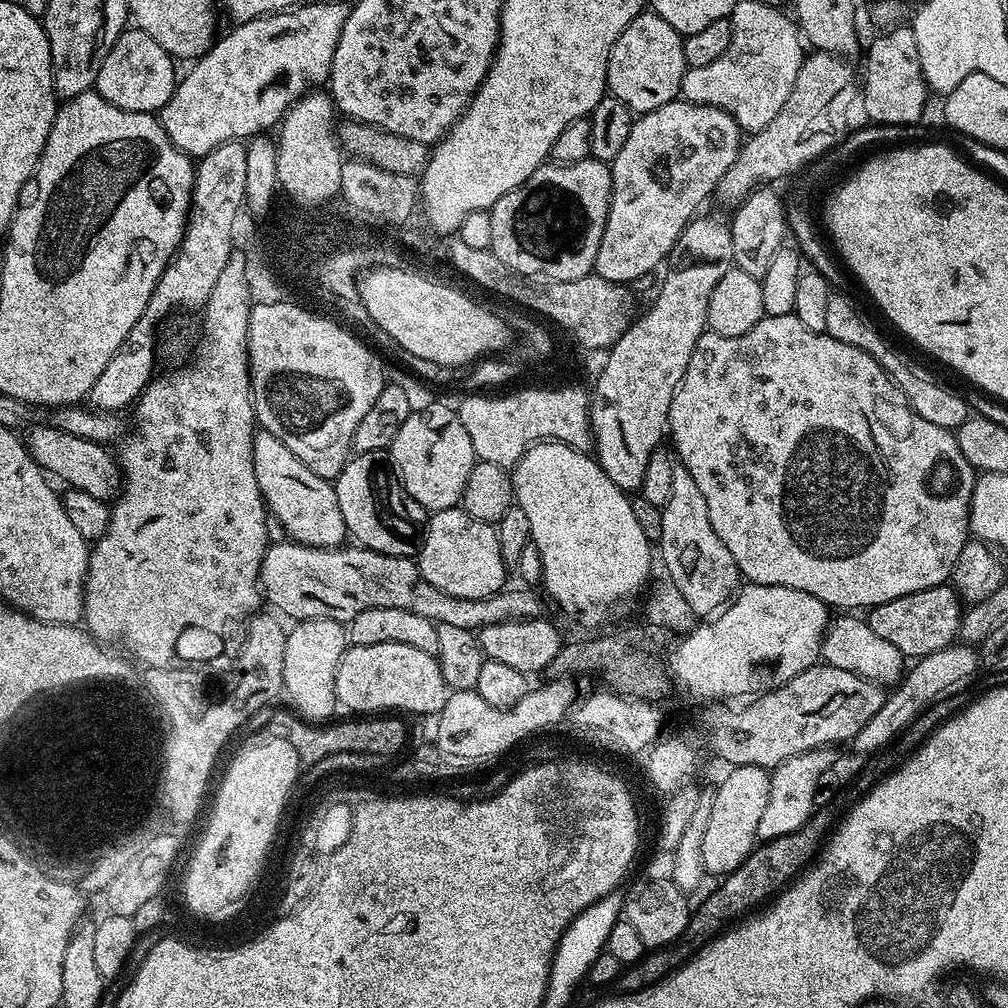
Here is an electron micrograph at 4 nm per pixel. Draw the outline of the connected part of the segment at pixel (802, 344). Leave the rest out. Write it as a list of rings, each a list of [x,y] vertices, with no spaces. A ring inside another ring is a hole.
[[[795,314],[790,316],[765,316],[750,330],[746,330],[746,334],[734,338],[726,338],[717,332],[705,330],[694,346],[694,354],[690,354],[686,374],[682,378],[679,388],[676,389],[676,397],[672,399],[668,418],[670,421],[670,440],[676,443],[674,450],[678,455],[679,463],[684,464],[686,470],[690,470],[694,482],[698,485],[698,490],[702,490],[702,495],[706,497],[706,510],[710,513],[710,526],[714,526],[714,534],[718,534],[718,538],[722,538],[722,546],[726,546],[726,550],[730,550],[740,575],[745,581],[754,584],[765,584],[766,586],[790,586],[794,590],[814,594],[814,598],[818,598],[834,610],[860,610],[856,608],[871,610],[877,608],[879,604],[894,602],[894,598],[902,598],[906,594],[918,594],[918,590],[930,590],[934,586],[945,583],[951,577],[954,566],[958,562],[958,554],[962,554],[962,546],[968,543],[970,539],[968,507],[972,504],[972,491],[976,485],[978,473],[966,460],[966,454],[962,454],[962,450],[956,441],[955,431],[942,426],[934,426],[934,422],[926,422],[926,418],[919,416],[908,404],[900,385],[889,376],[888,371],[873,356],[866,354],[866,350],[862,350],[858,346],[850,346],[846,342],[838,342],[838,338],[830,338],[825,331],[806,330],[806,326],[802,326],[802,322]]]

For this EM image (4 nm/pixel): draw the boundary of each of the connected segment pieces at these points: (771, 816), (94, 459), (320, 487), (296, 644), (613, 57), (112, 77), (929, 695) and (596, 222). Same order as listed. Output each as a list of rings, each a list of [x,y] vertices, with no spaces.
[[[831,747],[816,748],[813,752],[803,752],[786,758],[771,769],[770,802],[762,813],[761,820],[758,821],[758,837],[761,841],[790,834],[812,817],[817,807],[818,778],[822,778],[822,774],[834,763],[836,757],[837,753]]]
[[[49,423],[40,424],[37,428],[29,427],[26,435],[28,453],[36,460],[36,465],[44,469],[49,477],[57,476],[65,480],[69,489],[85,491],[96,499],[108,502],[119,493],[122,487],[120,465],[117,457],[107,452],[103,443],[96,443],[74,434],[66,433]]]
[[[257,431],[252,440],[254,454],[254,478],[258,478],[258,490],[264,496],[265,505],[278,523],[284,527],[289,541],[311,548],[338,548],[345,543],[346,529],[342,510],[338,510],[338,494],[329,481],[310,470],[274,434]]]
[[[302,620],[287,629],[286,658],[282,662],[283,695],[292,703],[291,711],[309,722],[324,722],[335,708],[336,675],[344,653],[350,647],[345,625],[338,620]]]
[[[645,10],[622,30],[618,42],[614,42],[608,59],[608,87],[633,113],[643,114],[666,106],[681,95],[680,83],[688,63],[684,57],[684,37],[666,18],[657,12]]]
[[[132,26],[120,33],[114,42],[110,54],[102,62],[102,70],[98,70],[95,91],[100,93],[106,102],[131,112],[159,113],[160,109],[170,102],[176,92],[178,83],[177,61],[150,34]]]
[[[953,642],[947,648],[938,650],[929,656],[921,656],[916,664],[907,669],[906,675],[891,689],[890,695],[885,699],[882,710],[862,726],[860,733],[850,742],[853,753],[876,752],[884,748],[903,728],[908,728],[935,700],[943,698],[947,692],[955,690],[959,684],[964,684],[981,667],[982,661],[975,647],[963,642]]]
[[[591,158],[573,164],[545,162],[522,186],[502,194],[490,210],[491,251],[512,272],[548,282],[577,280],[596,267],[598,246],[606,230],[608,211],[612,205],[612,169],[605,161]]]

